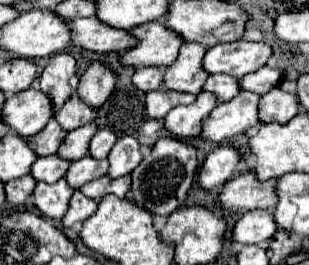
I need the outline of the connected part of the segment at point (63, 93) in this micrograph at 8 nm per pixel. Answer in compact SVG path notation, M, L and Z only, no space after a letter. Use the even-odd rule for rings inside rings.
M58 53L54 55L44 73L40 75L40 89L50 95L52 103L54 103L54 111L58 111L64 101L72 95L72 87L70 87L70 79L76 73L76 59L68 53Z

